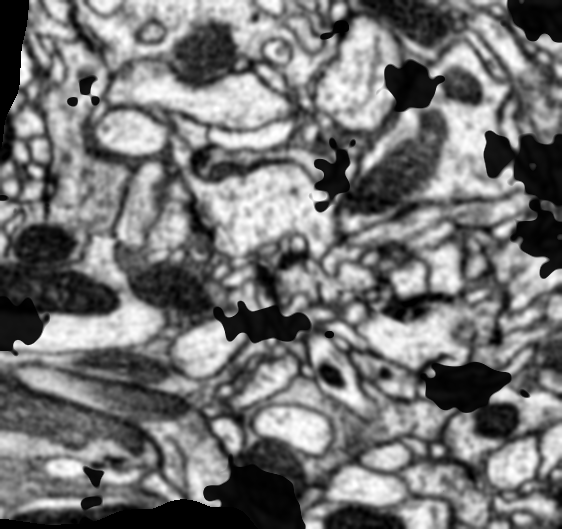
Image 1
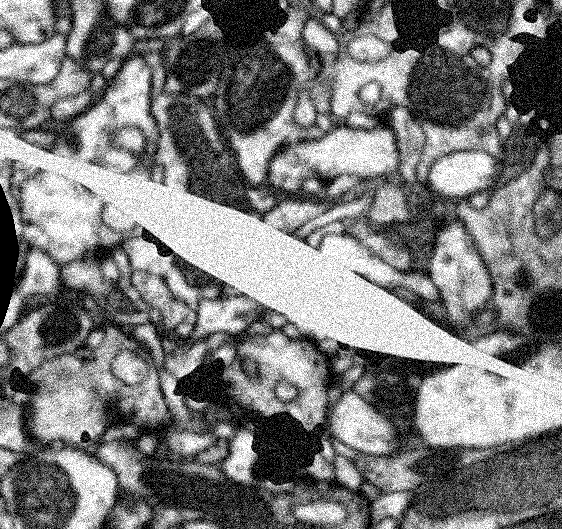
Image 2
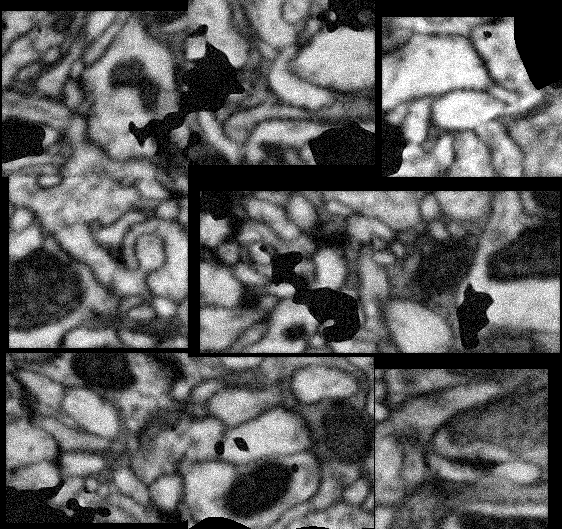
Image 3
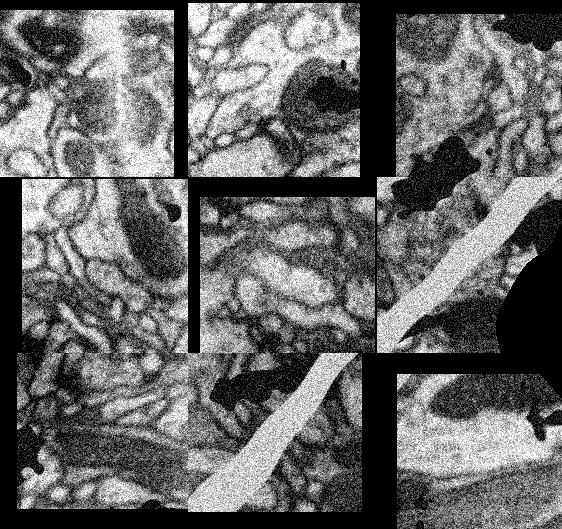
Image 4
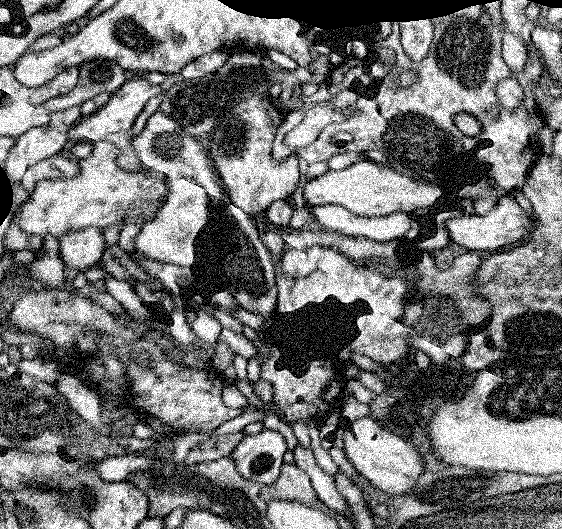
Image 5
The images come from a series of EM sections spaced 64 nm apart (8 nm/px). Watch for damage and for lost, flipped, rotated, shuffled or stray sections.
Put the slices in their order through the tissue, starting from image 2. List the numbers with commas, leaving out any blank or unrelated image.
2, 4, 5, 1, 3

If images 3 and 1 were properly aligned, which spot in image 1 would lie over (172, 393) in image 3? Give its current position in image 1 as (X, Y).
(437, 449)

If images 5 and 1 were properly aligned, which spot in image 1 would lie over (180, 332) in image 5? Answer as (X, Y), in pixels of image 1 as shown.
(472, 271)

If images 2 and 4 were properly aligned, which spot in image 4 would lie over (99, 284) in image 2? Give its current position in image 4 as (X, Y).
(45, 276)

